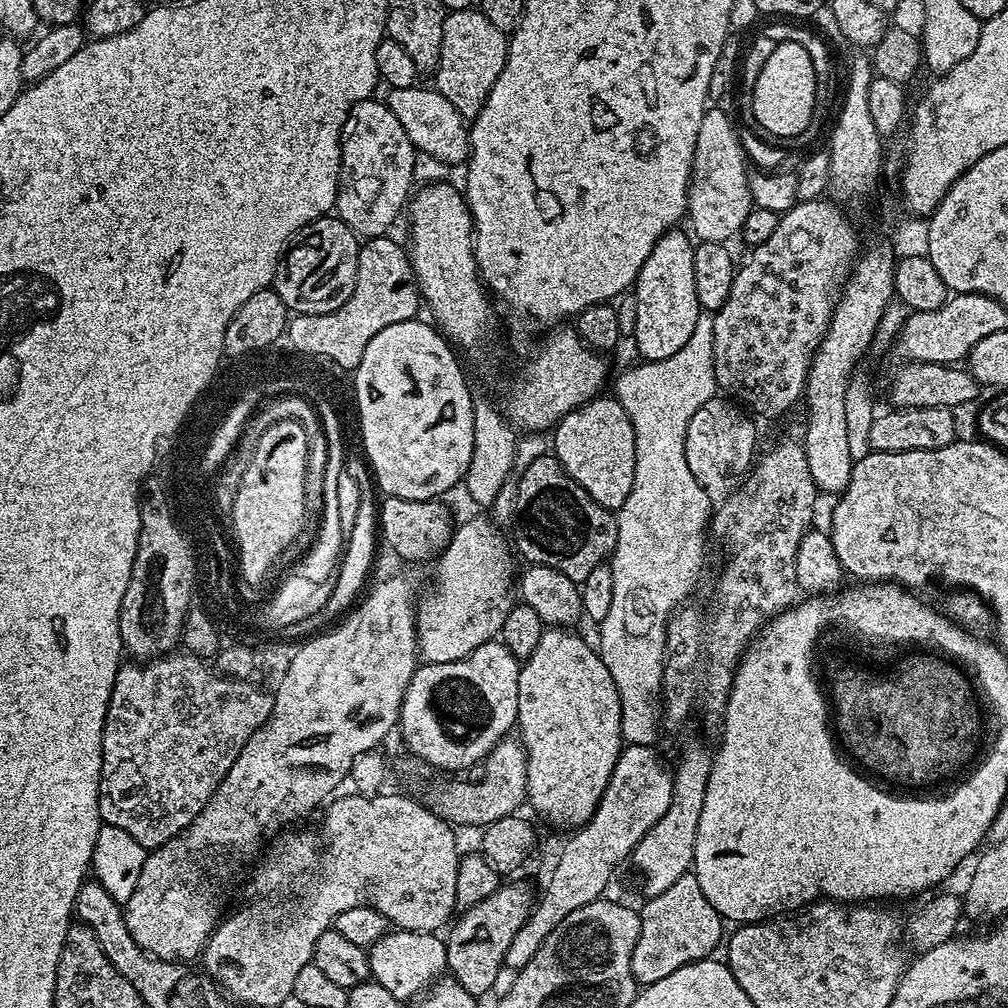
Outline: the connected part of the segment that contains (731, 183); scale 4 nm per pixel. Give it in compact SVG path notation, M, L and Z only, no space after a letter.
M709 107L698 130L692 181L688 187L686 216L689 221L692 219L691 231L697 241L709 240L722 244L739 233L742 222L746 222L746 214L750 214L754 206L748 185L749 175L750 163L745 156L737 125L732 125L731 118L722 109Z

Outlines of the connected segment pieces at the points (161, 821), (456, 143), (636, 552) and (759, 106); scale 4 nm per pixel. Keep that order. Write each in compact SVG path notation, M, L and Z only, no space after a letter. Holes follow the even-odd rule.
M176 650L145 664L121 663L116 675L102 734L100 819L126 830L145 850L160 848L202 814L206 802L210 802L230 766L234 766L234 758L242 754L250 734L264 725L272 713L271 695L260 696L248 680L208 680L204 664L207 663L201 657Z
M421 85L414 87L388 88L384 96L385 104L395 114L407 137L419 153L438 158L446 166L460 162L465 163L469 152L469 127L465 117L443 98L436 89ZM429 88L429 89L428 89Z
M701 314L698 318L698 326L694 326L694 334L678 350L678 354L670 354L670 358L661 360L649 360L639 362L633 368L628 368L616 380L616 392L614 398L626 410L626 418L634 426L634 450L636 451L636 461L634 462L634 486L630 486L630 494L626 494L626 502L615 513L616 529L618 538L616 539L616 548L610 557L612 573L614 574L614 599L610 601L610 610L606 613L606 618L599 621L600 644L598 651L606 670L610 670L610 678L614 678L614 686L618 690L618 698L622 706L622 734L623 743L633 744L634 746L653 746L657 743L656 739L660 736L660 720L662 721L662 689L664 686L664 662L666 659L666 645L668 642L668 621L670 617L685 603L684 599L692 592L692 587L696 584L696 579L700 576L700 567L704 564L704 532L709 531L710 517L714 511L714 503L706 494L706 490L695 481L686 462L686 430L690 425L690 418L694 417L694 412L699 407L715 397L718 392L714 368L714 322L713 317L708 314Z
M796 38L784 40L773 47L766 58L766 66L758 74L753 88L754 118L767 130L781 138L802 134L812 121L815 106L815 70L810 54Z

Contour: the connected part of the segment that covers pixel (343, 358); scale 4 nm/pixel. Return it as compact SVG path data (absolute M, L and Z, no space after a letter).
M391 235L374 236L361 243L354 294L350 294L350 298L346 298L346 302L338 306L338 310L323 314L324 320L293 315L292 341L299 345L301 350L323 353L324 356L331 356L332 360L340 360L340 364L356 364L356 360L362 362L362 354L366 354L366 346L370 346L370 338L374 338L378 330L386 330L386 326L394 326L394 322L417 319L419 312L416 311L422 308L422 301L420 287L416 285L416 275L412 269L412 257L405 245L403 248L398 241L392 239Z

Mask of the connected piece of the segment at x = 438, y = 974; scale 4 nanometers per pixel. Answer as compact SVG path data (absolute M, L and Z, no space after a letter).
M389 930L384 933L381 940L374 942L366 951L372 971L371 979L377 984L386 986L386 990L390 990L390 994L394 994L394 998L401 1002L415 1000L441 979L448 967L446 943L435 932Z

